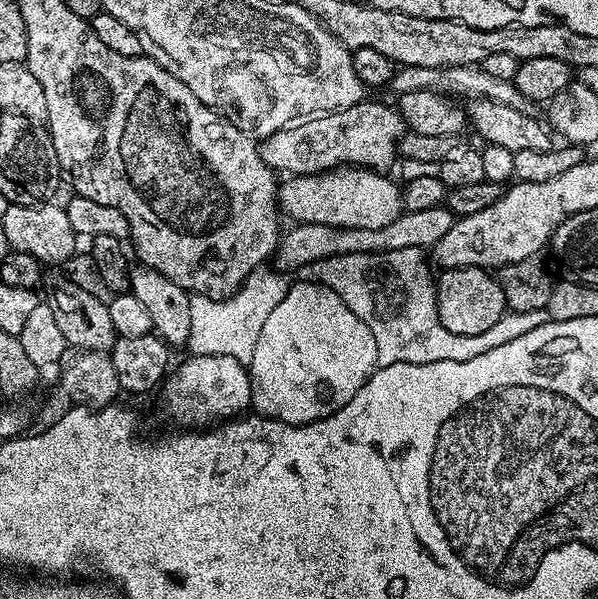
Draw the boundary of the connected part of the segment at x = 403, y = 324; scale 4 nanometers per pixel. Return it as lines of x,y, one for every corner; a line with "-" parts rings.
420,247
336,255
296,268
295,279
298,283
321,283
343,297
347,309
351,309
351,313
371,329
377,361
382,367
396,363
471,361
471,357
479,357
479,353
499,349
499,345
507,345
507,341
515,341
515,337
523,337
523,333
531,333
531,329
550,322
548,310
531,313
509,311
484,333
451,333
451,329
439,321
435,275
429,272
425,255

